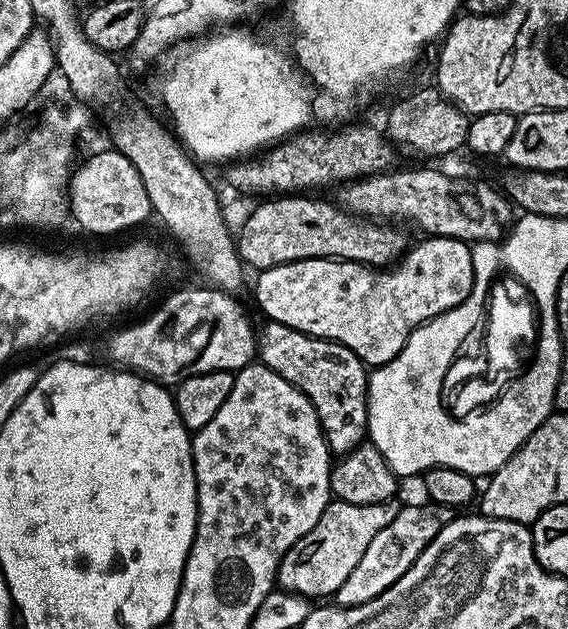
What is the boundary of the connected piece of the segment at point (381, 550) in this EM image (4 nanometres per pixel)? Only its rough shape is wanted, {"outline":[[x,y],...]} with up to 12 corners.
{"outline":[[405,506],[371,539],[335,595],[383,595],[439,535],[442,510]]}

